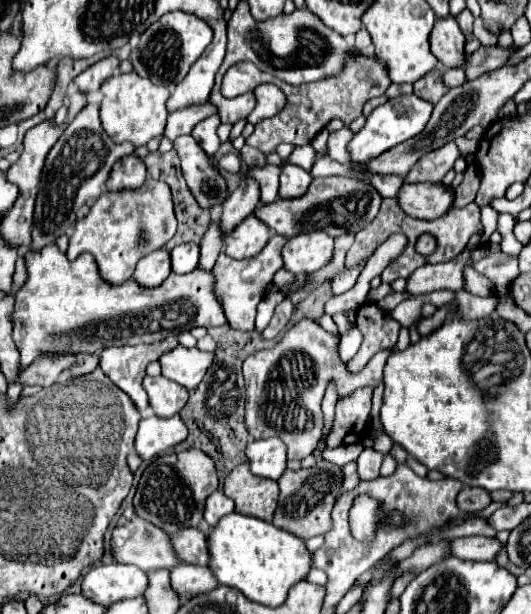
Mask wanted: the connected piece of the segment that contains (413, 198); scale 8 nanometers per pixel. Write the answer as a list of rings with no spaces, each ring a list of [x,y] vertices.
[[[403,184],[397,200],[411,218],[439,218],[455,198],[455,192],[443,184]]]

